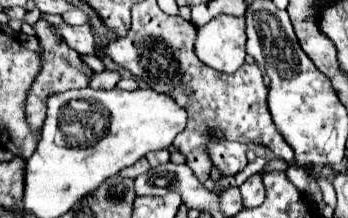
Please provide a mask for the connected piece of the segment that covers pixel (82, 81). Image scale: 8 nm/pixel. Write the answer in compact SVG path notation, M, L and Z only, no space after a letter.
M38 20L36 24L32 24L32 28L36 30L36 36L38 36L38 42L40 42L40 60L42 60L42 70L38 72L34 84L30 86L30 92L26 96L26 122L30 124L30 130L38 132L42 128L42 122L44 122L44 114L46 114L46 106L44 106L44 100L48 94L54 94L54 92L64 92L64 90L70 90L70 88L86 88L90 84L90 76L92 76L92 70L88 64L82 62L80 54L74 52L70 46L64 44L64 40L52 32L52 24L46 22L46 20Z

